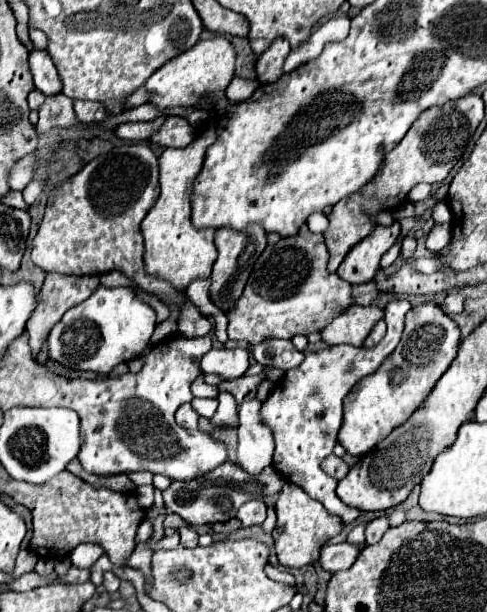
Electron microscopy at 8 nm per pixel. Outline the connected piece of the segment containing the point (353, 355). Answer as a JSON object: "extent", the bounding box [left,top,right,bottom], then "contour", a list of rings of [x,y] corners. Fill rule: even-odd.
{"extent":[262,299,410,525],"contour":[[[404,299],[390,301],[384,307],[388,331],[384,339],[372,347],[352,347],[352,345],[334,345],[322,351],[306,353],[304,361],[286,371],[284,379],[276,385],[272,395],[262,403],[262,417],[274,429],[276,451],[274,451],[274,465],[276,469],[292,483],[300,485],[312,499],[318,499],[332,515],[338,515],[344,525],[354,523],[358,517],[358,509],[348,507],[336,495],[336,479],[326,475],[320,469],[320,463],[332,453],[336,445],[336,435],[342,425],[342,399],[348,391],[366,375],[372,375],[380,363],[396,349],[402,329],[404,329],[404,315],[410,311],[410,303]],[[392,315],[392,317],[390,317]]]}

